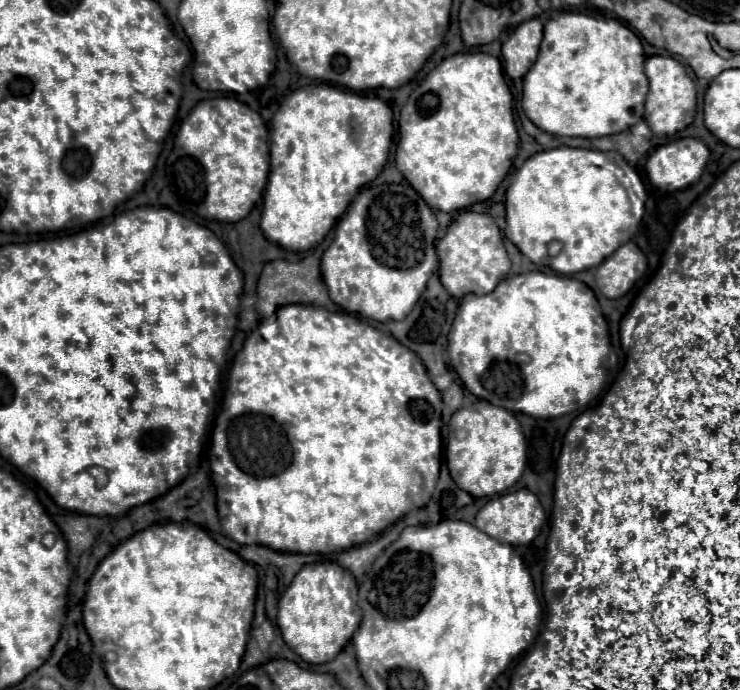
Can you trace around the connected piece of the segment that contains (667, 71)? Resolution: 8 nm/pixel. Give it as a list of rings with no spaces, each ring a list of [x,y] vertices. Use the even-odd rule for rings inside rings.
[[[650,56],[646,58],[644,72],[650,80],[650,92],[646,96],[644,120],[656,136],[672,136],[692,124],[696,116],[696,84],[688,76],[686,68],[672,56]]]

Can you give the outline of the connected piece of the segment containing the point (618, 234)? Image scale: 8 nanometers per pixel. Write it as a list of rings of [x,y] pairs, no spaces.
[[[568,146],[544,150],[544,152],[538,152],[534,156],[530,156],[524,162],[524,166],[511,175],[510,188],[506,190],[506,238],[512,240],[512,236],[514,236],[512,242],[518,246],[518,250],[524,256],[528,256],[537,266],[548,266],[548,268],[559,274],[576,274],[590,268],[595,268],[596,271],[598,266],[602,264],[602,260],[608,258],[618,246],[622,246],[626,242],[633,242],[633,236],[637,232],[644,215],[646,199],[647,193],[640,176],[617,152],[601,152]]]

